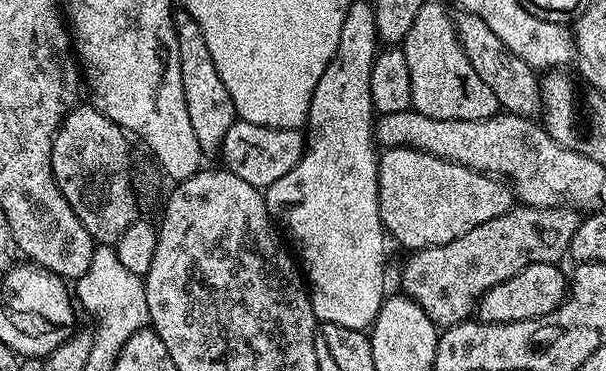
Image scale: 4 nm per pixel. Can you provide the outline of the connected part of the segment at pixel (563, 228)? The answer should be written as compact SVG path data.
M514 205L503 216L495 216L487 220L485 224L472 228L471 232L451 240L450 243L429 246L410 253L409 263L401 274L401 286L405 297L412 298L427 312L427 316L439 328L454 326L466 321L476 311L477 303L481 297L495 284L503 284L503 280L511 280L515 272L523 272L531 264L543 264L551 262L560 263L569 252L571 236L575 236L575 228L579 228L582 215L576 209L568 206L556 206L555 208L539 208L538 206Z

